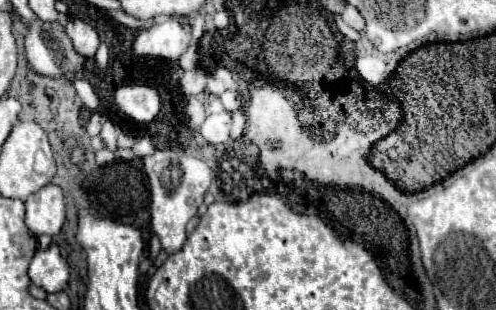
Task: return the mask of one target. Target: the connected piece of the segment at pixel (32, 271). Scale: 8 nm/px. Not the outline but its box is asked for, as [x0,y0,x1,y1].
[28,245,70,293]

